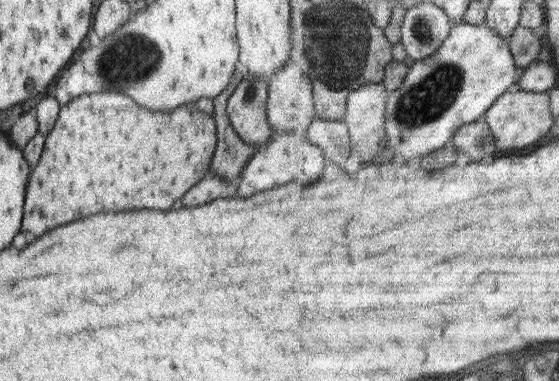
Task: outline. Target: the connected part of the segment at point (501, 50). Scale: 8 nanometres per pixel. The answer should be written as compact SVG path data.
M458 21L443 48L427 59L416 61L409 71L407 82L391 92L387 109L389 146L397 152L396 156L405 156L407 162L442 150L453 143L460 128L484 120L495 103L507 94L509 88L519 84L523 76L508 37L497 32L489 23L471 24Z

